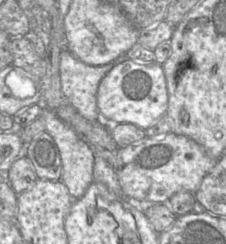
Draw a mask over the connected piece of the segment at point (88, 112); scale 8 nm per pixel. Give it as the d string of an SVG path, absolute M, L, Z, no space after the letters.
M66 48L60 54L60 81L61 89L70 104L88 121L99 121L99 110L97 107L97 90L102 78L117 64L128 60L126 54L122 54L106 65L91 66L76 58Z

